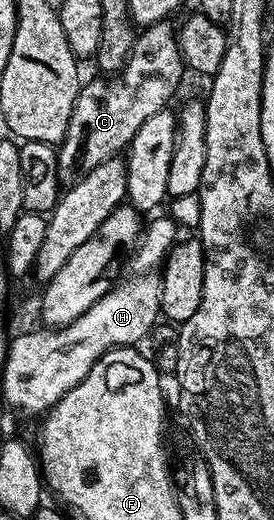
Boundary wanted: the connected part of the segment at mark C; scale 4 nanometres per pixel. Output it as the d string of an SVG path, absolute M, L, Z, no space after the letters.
M163 21L154 23L145 28L135 38L134 48L128 57L128 61L122 66L122 70L113 77L98 77L90 84L79 86L78 96L72 109L72 117L68 121L68 133L62 138L58 152L58 181L63 188L73 187L79 183L96 165L104 161L121 156L127 150L136 137L136 129L152 117L152 113L160 113L167 110L170 98L178 91L178 82L182 79L184 64L182 62L182 51L178 47L178 37L175 28L169 27L170 23Z

